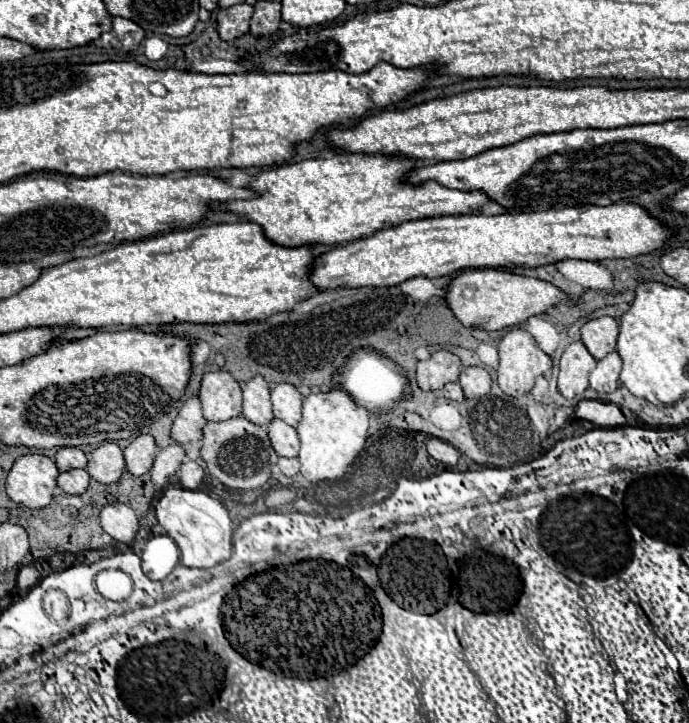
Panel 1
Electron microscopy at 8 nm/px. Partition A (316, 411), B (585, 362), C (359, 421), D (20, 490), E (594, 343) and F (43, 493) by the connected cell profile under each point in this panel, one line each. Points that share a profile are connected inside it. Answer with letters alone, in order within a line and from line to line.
A C
B
D F
E

